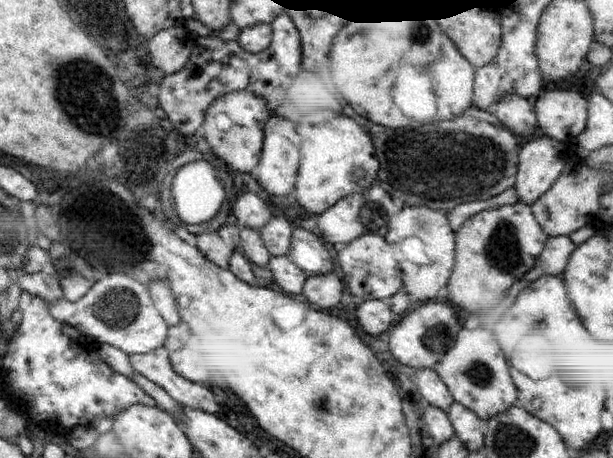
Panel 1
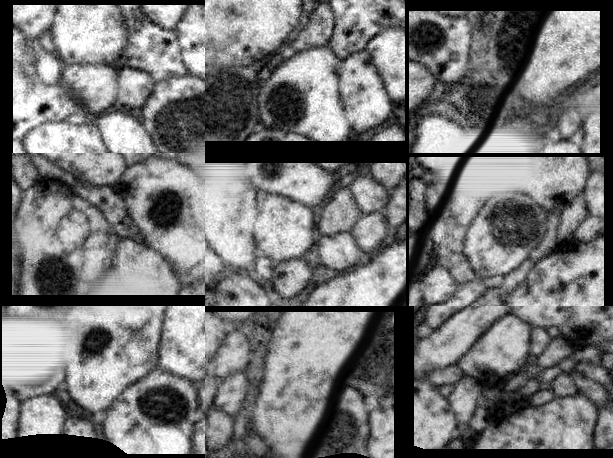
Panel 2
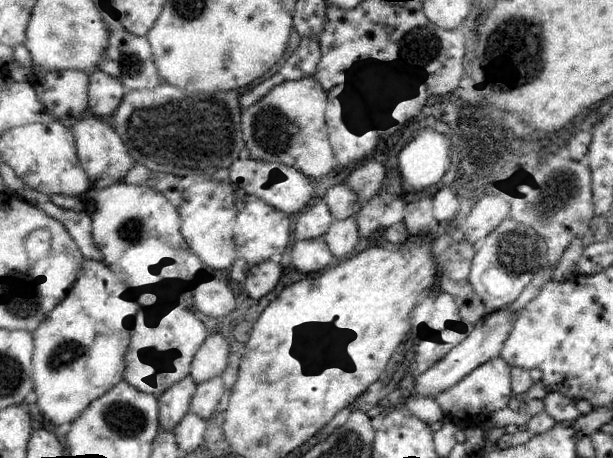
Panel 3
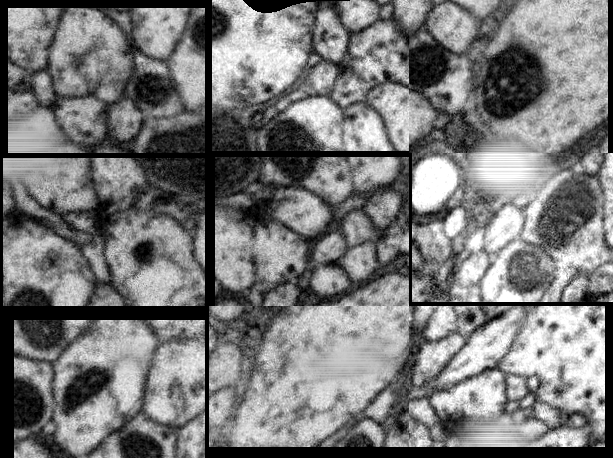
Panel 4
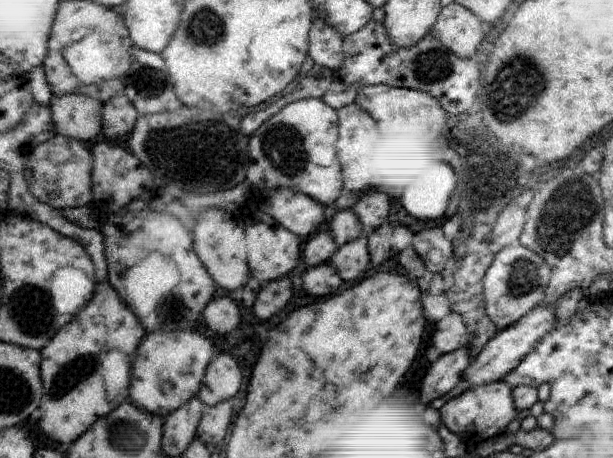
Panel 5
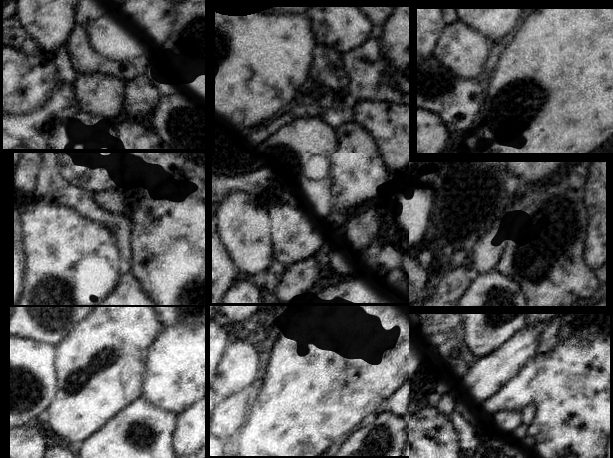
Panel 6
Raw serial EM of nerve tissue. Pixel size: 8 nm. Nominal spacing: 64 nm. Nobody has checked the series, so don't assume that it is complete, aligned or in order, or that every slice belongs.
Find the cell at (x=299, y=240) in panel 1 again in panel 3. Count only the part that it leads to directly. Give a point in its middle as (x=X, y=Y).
(x=317, y=222)

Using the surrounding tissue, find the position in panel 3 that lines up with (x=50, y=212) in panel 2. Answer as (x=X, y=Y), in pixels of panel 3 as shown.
(x=13, y=226)

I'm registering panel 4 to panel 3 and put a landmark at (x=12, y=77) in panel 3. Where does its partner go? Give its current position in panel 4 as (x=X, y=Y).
(x=29, y=99)

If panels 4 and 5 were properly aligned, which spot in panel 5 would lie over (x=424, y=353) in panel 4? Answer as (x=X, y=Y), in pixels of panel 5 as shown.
(x=433, y=365)

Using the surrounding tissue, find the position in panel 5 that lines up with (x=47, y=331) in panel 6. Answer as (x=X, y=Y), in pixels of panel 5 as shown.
(x=32, y=336)

